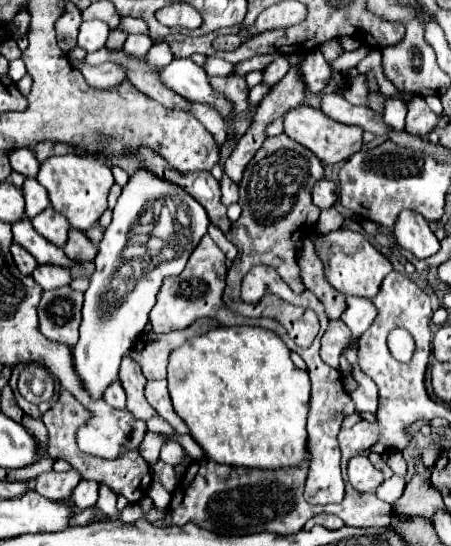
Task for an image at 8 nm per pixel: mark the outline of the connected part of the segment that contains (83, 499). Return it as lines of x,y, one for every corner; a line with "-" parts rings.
82,480
82,482
74,488
70,500
74,502
74,506
76,506
78,510
84,510
84,508
94,506
96,500
98,500
98,484
92,482
92,480

